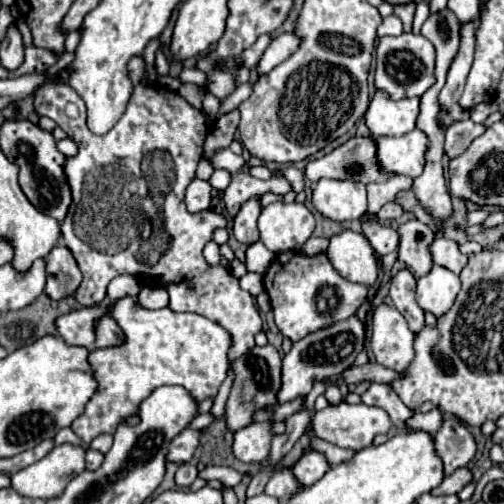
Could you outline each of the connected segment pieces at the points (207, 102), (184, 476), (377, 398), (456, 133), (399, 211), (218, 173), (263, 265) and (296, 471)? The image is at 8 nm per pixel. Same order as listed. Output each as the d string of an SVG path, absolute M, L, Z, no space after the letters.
M205 94L205 98L203 98L203 112L205 112L209 124L213 124L217 120L217 116L219 116L219 104L221 102L215 96Z
M181 464L177 474L175 474L175 482L177 486L191 486L193 480L197 478L197 466L195 464Z
M373 382L361 398L363 398L363 404L367 404L367 406L379 406L379 408L383 408L391 416L391 422L397 428L407 430L405 428L405 420L413 412L409 408L405 408L405 404L395 394L395 390L391 388L391 384L377 384L377 382Z
M471 120L465 122L455 122L447 128L447 138L445 138L445 154L449 158L459 156L461 152L465 152L465 148L477 138L481 136L481 132L485 132L485 128L481 124L475 124Z
M395 201L386 203L378 213L378 222L384 226L395 225L392 223L393 220L397 220L403 214L403 209Z
M215 170L213 176L209 178L209 184L211 184L215 190L225 190L227 184L229 184L229 172L225 172L225 170Z
M261 240L253 242L247 246L247 252L245 252L245 266L249 272L259 272L259 274L265 274L265 270L269 268L269 264L273 262L275 254L271 250L265 248L265 244Z
M307 448L307 452L303 452L303 456L291 466L291 474L295 476L299 488L297 492L303 492L305 488L313 486L319 478L323 478L323 474L331 468L331 464L327 462L325 454L313 448Z

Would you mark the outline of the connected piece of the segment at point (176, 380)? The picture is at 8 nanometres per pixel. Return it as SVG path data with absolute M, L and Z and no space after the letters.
M135 296L119 298L111 316L125 332L125 344L121 344L121 348L97 350L89 356L89 364L99 382L97 394L87 402L83 416L71 424L71 430L83 444L89 444L103 432L113 434L123 420L135 424L139 402L159 386L181 384L193 392L199 402L217 394L229 368L227 352L231 348L231 334L225 328L205 316L189 312L143 308Z

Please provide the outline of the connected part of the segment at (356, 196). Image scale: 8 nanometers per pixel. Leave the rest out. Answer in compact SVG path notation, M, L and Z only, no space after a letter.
M319 180L313 188L313 206L317 212L333 222L355 222L367 212L365 184L353 184L351 180Z

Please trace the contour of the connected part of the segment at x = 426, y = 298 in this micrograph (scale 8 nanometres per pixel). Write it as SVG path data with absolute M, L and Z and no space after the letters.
M433 266L423 278L417 278L417 304L441 318L455 302L461 290L461 280L443 266Z

